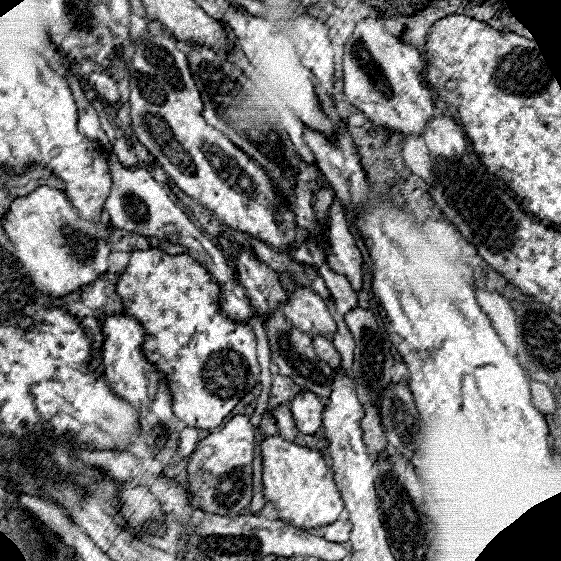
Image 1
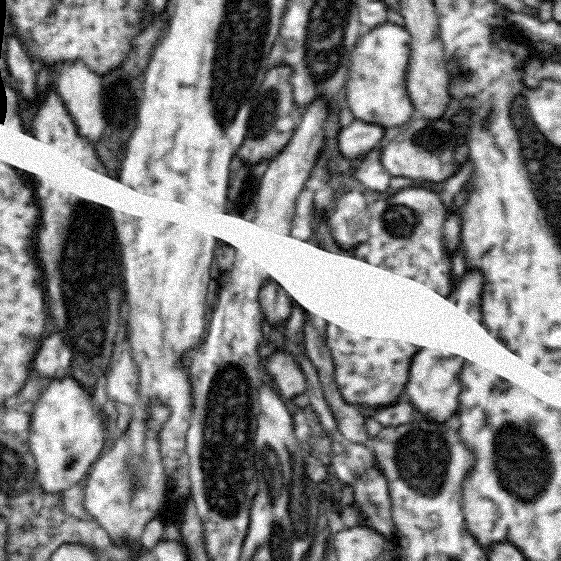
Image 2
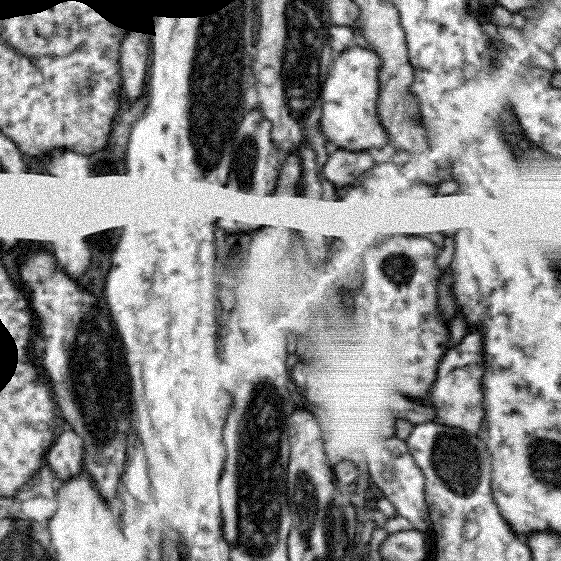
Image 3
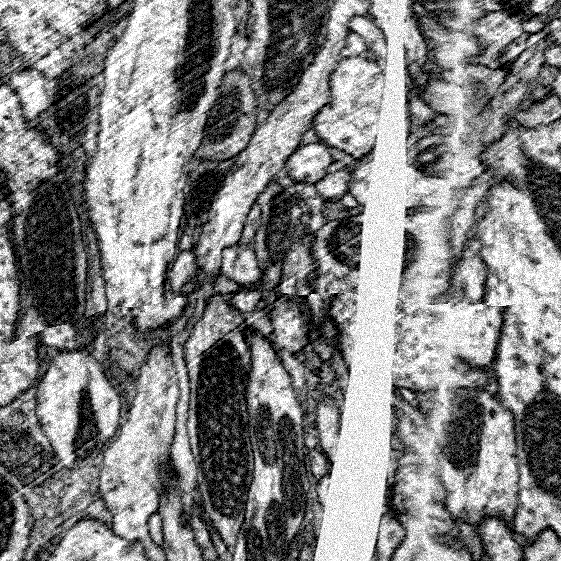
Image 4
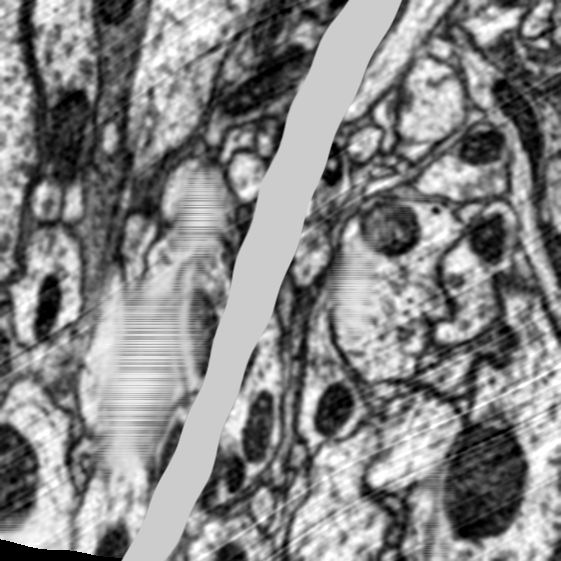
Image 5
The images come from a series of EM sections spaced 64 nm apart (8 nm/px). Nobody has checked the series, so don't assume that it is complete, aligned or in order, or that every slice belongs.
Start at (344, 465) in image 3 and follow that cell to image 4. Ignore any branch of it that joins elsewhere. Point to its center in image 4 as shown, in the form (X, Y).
(319, 463)

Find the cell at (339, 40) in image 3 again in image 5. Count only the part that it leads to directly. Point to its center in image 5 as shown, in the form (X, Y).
(437, 46)

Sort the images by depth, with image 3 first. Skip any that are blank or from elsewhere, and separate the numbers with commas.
3, 2, 4, 1, 5

